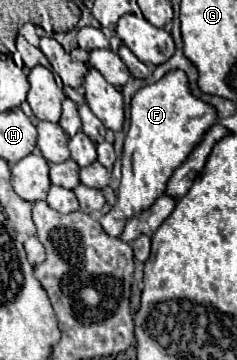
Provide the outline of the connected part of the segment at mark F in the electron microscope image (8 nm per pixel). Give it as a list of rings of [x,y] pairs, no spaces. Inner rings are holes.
[[[172,70],[168,72],[164,78],[160,78],[158,82],[140,88],[134,98],[132,98],[132,110],[130,110],[130,130],[126,134],[124,140],[124,154],[122,154],[122,180],[120,180],[120,188],[116,194],[116,204],[112,206],[112,210],[106,216],[100,216],[100,224],[104,228],[104,232],[108,236],[120,236],[124,230],[124,224],[128,218],[136,214],[142,214],[144,210],[148,210],[156,198],[160,198],[166,190],[166,184],[172,176],[172,172],[188,158],[188,154],[196,148],[196,144],[200,144],[200,140],[204,138],[204,134],[216,124],[218,114],[216,108],[198,100],[190,90],[188,90],[188,78],[182,70]]]

